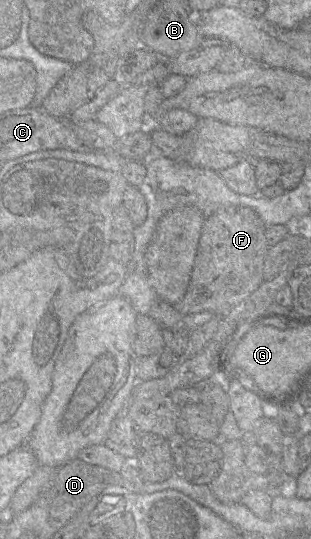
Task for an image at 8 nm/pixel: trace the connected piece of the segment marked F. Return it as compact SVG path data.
M224 207L206 218L202 230L190 284L183 299L174 304L183 315L211 311L215 315L227 315L241 301L254 293L264 281L263 272L270 248L266 238L267 226L259 215L249 207Z

